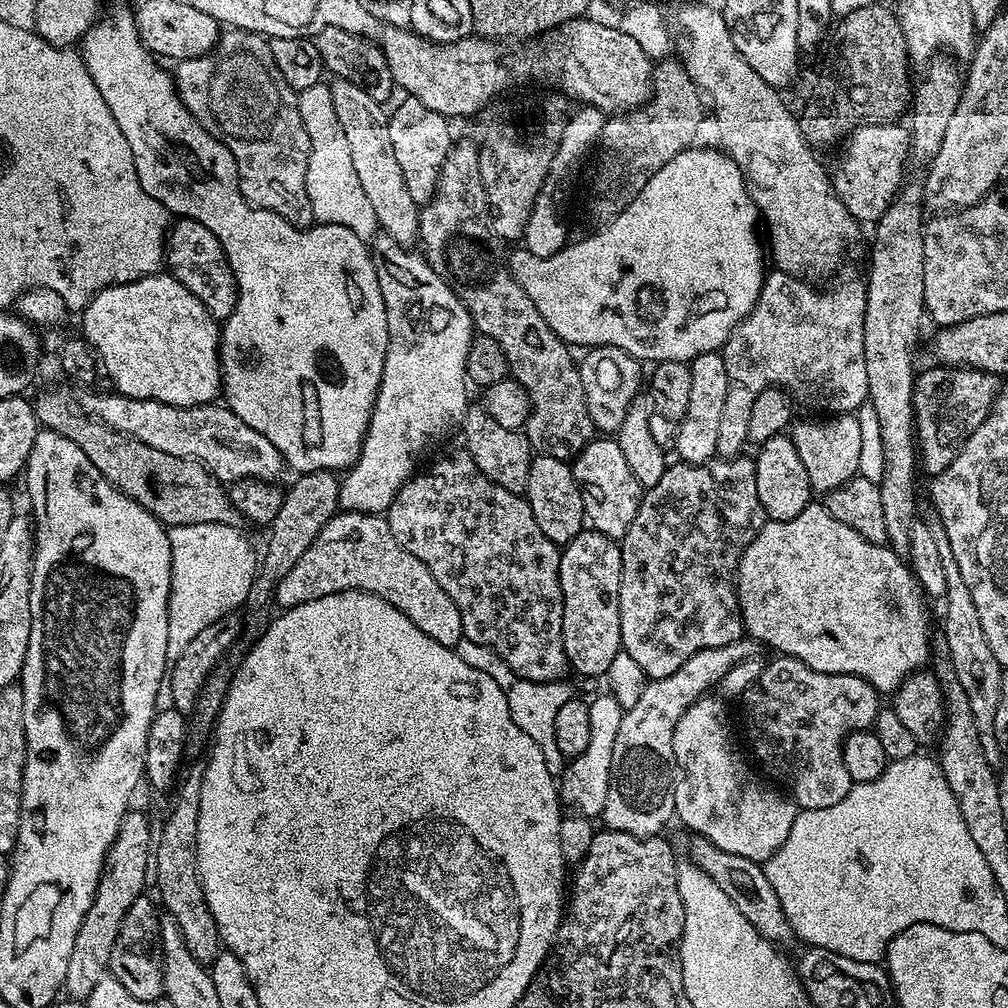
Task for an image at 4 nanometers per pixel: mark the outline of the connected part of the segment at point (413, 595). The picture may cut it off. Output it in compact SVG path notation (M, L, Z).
M337 511L330 522L322 526L318 538L310 542L310 550L306 550L306 554L302 554L302 558L298 558L298 563L290 569L290 574L278 582L275 603L281 609L293 608L318 598L326 598L326 594L338 594L346 590L369 592L390 602L390 606L402 610L402 614L406 614L406 618L410 618L410 622L414 622L422 634L430 634L430 638L442 646L454 650L464 639L462 614L458 614L458 606L454 606L454 602L450 602L450 594L438 586L438 578L434 578L434 574L430 574L430 570L426 570L426 566L418 562L410 550L398 546L398 538L390 534L390 526L383 515L367 516L364 512Z

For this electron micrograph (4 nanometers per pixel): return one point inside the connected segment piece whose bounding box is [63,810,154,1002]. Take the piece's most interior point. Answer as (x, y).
(127, 867)

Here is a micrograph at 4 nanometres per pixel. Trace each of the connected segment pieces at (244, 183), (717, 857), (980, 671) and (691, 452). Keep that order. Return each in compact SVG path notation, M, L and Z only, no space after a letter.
M228 30L221 35L220 41L216 43L212 51L207 52L199 58L179 61L174 68L174 79L176 82L176 92L180 95L181 102L186 106L186 110L196 121L208 131L218 142L222 142L234 154L234 162L238 170L240 179L240 189L248 202L255 208L269 208L274 214L281 216L286 222L290 222L296 228L310 228L314 223L312 215L312 198L308 195L308 165L312 163L312 139L310 134L306 134L306 126L302 122L300 113L300 98L298 93L282 78L282 70L278 70L278 65L274 62L271 43L257 32L241 32L239 30Z
M693 835L691 839L692 845L688 848L692 855L691 863L714 878L714 882L725 892L726 898L730 898L730 902L738 906L742 918L746 918L746 922L750 922L750 926L754 926L754 930L758 930L762 938L777 946L784 946L783 944L797 939L796 931L782 910L782 902L778 902L778 894L774 894L774 886L770 886L770 880L766 878L761 865L750 858L742 858L742 854L726 854L726 850L718 850L718 846L714 846L714 842L704 836Z
M939 522L930 523L930 534L934 534L934 542L938 546L942 567L946 570L946 594L942 598L944 604L944 629L942 635L948 647L948 657L954 662L954 674L958 674L958 682L962 682L962 690L972 703L972 712L981 725L990 726L994 722L994 710L1000 697L1001 667L998 658L994 658L994 650L990 650L990 642L986 642L986 634L982 631L982 621L978 619L978 609L974 606L974 597L962 582L962 570L958 570L958 562L954 562L954 554L950 550L950 542L946 538L944 527Z
M720 352L698 354L688 364L690 370L690 403L686 406L686 418L678 430L676 449L683 463L704 464L716 456L718 429L722 419L722 409L726 402L726 362Z

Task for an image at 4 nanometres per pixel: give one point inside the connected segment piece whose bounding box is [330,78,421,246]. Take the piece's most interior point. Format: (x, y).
(363, 120)

